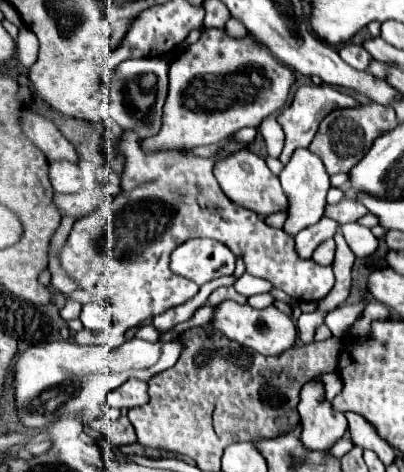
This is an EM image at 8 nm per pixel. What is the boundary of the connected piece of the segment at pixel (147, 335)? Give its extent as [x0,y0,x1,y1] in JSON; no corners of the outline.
[135,323,159,342]

